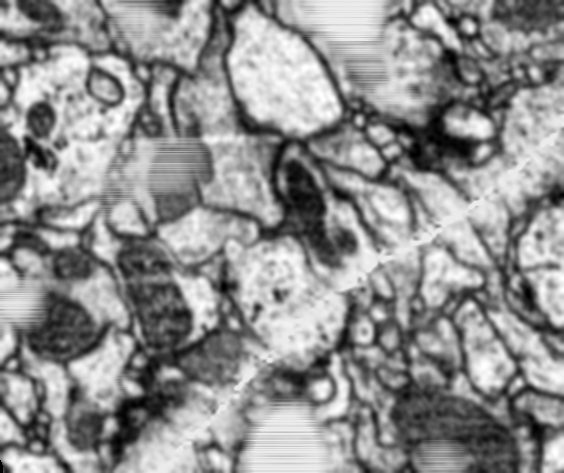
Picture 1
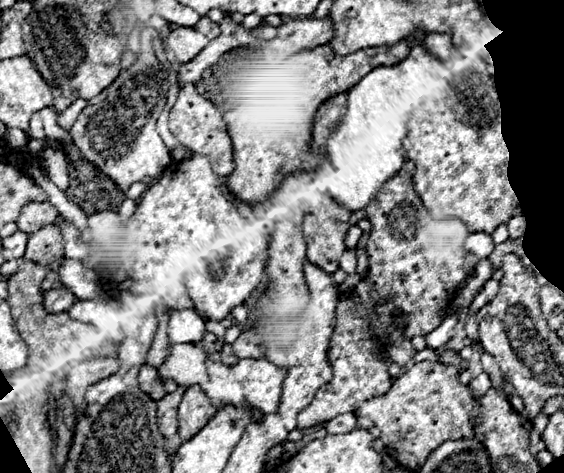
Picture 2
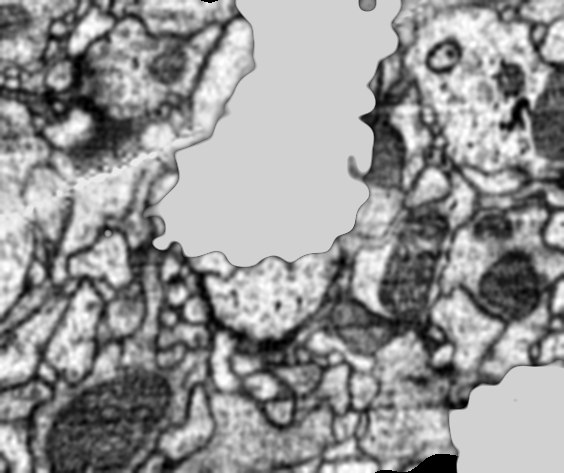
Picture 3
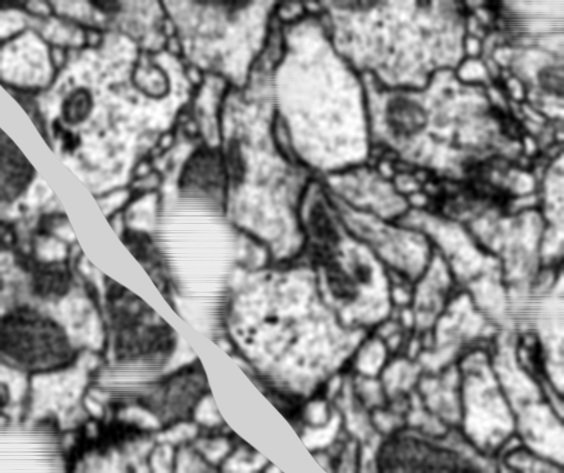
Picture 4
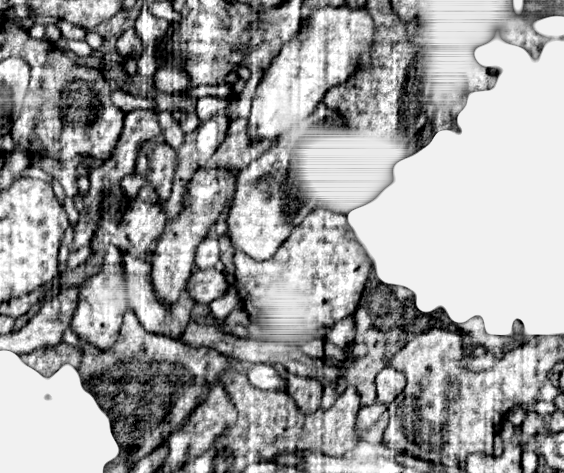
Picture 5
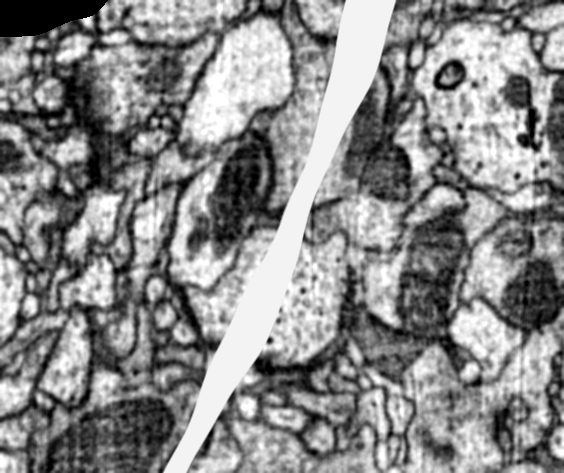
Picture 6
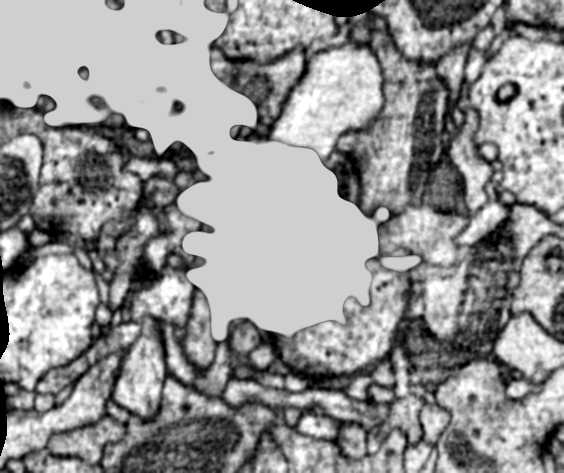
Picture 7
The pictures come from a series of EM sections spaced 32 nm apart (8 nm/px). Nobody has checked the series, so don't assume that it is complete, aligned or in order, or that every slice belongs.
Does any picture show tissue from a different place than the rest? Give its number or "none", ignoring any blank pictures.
none

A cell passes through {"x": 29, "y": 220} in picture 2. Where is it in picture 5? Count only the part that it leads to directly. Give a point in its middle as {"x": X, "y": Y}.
{"x": 391, "y": 383}

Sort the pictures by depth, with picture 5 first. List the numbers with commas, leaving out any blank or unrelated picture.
5, 7, 6, 3, 1, 4, 2

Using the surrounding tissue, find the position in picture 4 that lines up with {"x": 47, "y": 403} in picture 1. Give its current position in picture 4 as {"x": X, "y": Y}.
{"x": 9, "y": 405}

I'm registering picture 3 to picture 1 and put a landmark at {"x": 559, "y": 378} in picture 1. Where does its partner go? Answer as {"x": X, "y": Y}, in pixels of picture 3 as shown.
{"x": 3, "y": 372}

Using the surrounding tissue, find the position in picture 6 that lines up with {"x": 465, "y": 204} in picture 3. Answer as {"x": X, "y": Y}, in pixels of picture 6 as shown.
{"x": 484, "y": 222}

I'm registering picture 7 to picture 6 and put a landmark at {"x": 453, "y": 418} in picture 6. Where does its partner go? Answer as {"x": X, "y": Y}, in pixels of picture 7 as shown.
{"x": 493, "y": 434}

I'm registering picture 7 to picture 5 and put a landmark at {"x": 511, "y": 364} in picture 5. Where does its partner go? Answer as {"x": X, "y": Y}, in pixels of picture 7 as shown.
{"x": 554, "y": 384}

